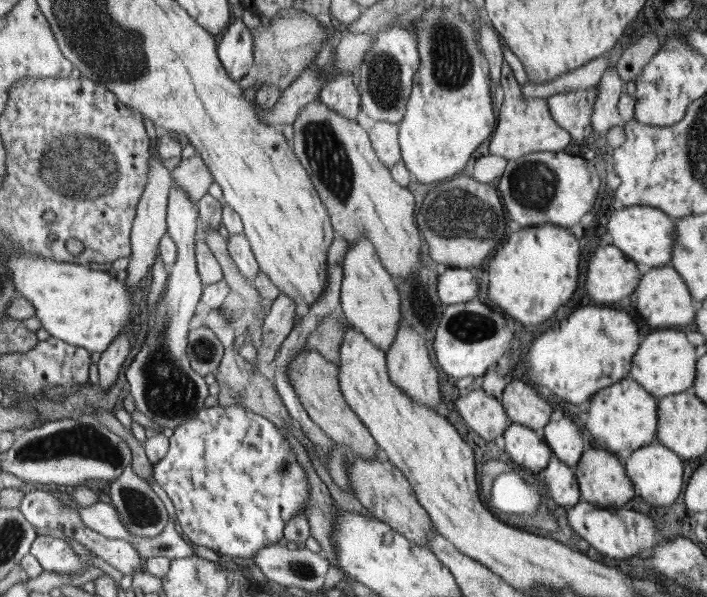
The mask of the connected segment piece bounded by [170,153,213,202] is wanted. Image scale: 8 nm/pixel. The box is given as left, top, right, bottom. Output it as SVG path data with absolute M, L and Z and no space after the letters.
M200 153L182 159L179 165L170 173L174 184L181 186L187 196L194 202L197 202L208 193L208 187L213 181L212 175L204 164Z

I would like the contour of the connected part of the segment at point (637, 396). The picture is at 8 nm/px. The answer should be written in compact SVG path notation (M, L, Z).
M634 379L616 382L616 386L600 389L600 394L592 398L586 428L594 438L604 440L608 450L638 450L657 438L658 402L654 400L658 399Z

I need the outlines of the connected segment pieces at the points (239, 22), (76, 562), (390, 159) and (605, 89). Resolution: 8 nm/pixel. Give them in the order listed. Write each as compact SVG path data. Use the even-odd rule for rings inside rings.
M237 17L236 22L228 27L227 34L222 35L218 46L219 60L224 70L236 81L252 71L253 40L254 36L243 19Z
M36 536L30 547L30 555L35 556L48 572L79 572L83 562L66 540L52 536Z
M376 121L369 130L375 153L387 167L394 166L401 159L399 126L385 121Z
M606 69L596 87L598 94L590 118L591 130L607 133L612 127L625 127L618 110L618 101L624 84L617 69Z

